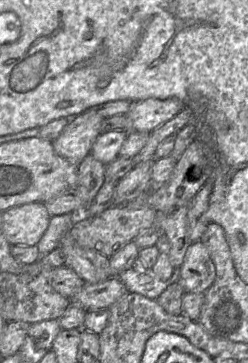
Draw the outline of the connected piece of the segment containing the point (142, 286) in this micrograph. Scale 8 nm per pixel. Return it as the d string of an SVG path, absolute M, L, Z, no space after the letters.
M176 267L172 276L166 280L159 280L150 270L138 273L133 268L127 269L119 275L127 292L138 293L150 299L158 298L168 286L177 282L180 277L180 267Z

